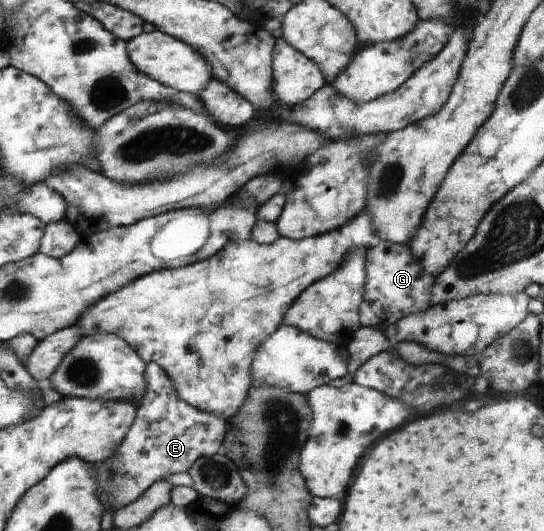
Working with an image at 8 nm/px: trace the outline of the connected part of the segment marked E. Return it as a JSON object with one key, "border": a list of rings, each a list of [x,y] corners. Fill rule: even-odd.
{"border":[[[149,361],[146,365],[146,393],[139,400],[140,407],[136,413],[136,419],[121,443],[118,451],[105,463],[95,464],[98,473],[98,496],[106,505],[113,505],[114,510],[135,501],[143,495],[148,487],[166,475],[186,472],[191,464],[201,456],[209,457],[222,452],[222,441],[225,435],[226,421],[215,414],[201,411],[188,403],[185,403],[175,391],[173,382],[167,372],[160,365]]]}

